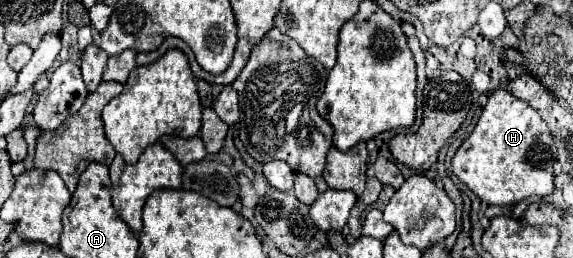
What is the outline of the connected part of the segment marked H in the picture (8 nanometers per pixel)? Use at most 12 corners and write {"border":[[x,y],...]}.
{"border":[[497,88],[453,156],[487,204],[553,192],[541,116]]}

